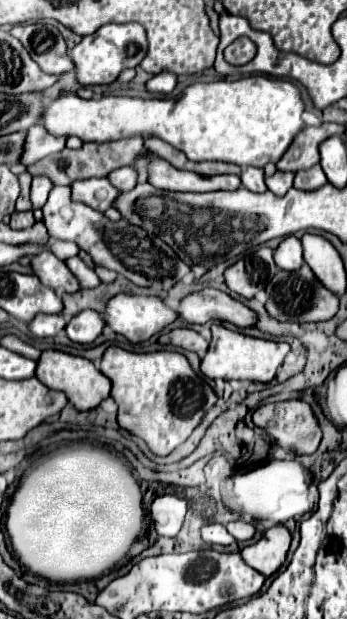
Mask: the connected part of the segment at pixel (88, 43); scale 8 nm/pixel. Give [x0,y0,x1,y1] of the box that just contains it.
[70,22,148,86]

